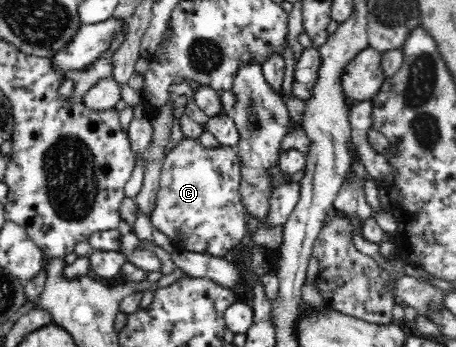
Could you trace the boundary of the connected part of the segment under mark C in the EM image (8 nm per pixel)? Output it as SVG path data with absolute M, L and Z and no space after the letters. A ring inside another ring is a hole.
M184 137L163 161L151 226L188 252L228 257L233 248L248 238L247 215L239 188L241 159L234 147L204 148L199 139Z

